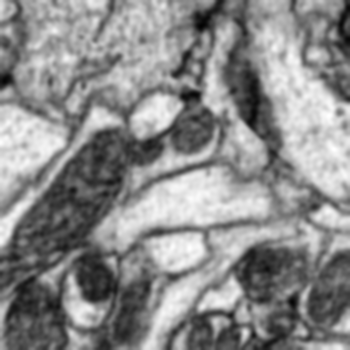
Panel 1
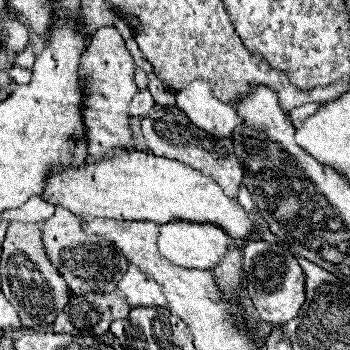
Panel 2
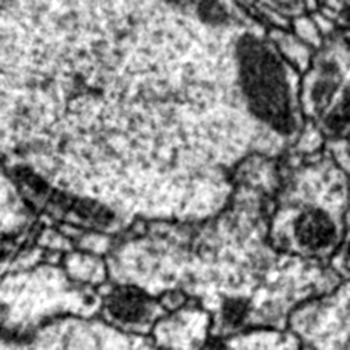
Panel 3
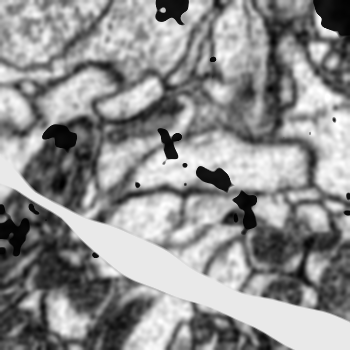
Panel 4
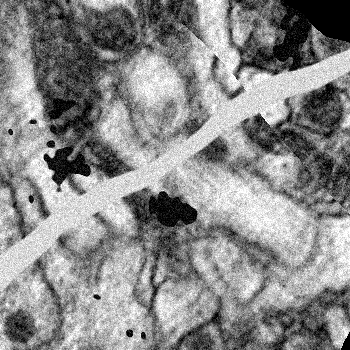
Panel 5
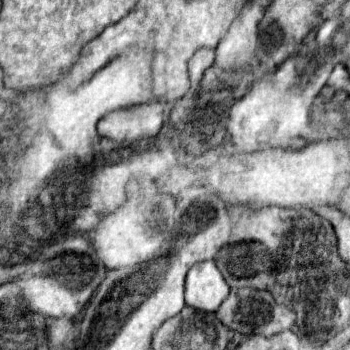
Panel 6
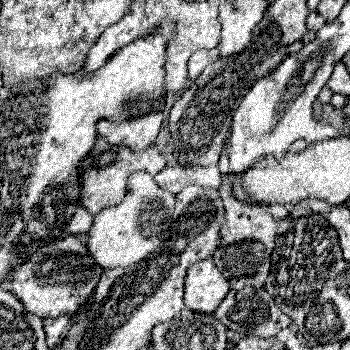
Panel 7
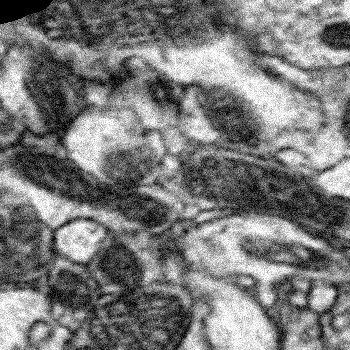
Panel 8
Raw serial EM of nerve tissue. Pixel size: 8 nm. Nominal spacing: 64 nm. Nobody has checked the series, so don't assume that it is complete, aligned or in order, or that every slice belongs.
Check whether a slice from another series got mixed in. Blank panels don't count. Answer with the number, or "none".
3

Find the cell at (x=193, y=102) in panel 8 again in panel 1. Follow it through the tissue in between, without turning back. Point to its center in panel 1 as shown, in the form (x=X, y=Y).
(x=151, y=118)

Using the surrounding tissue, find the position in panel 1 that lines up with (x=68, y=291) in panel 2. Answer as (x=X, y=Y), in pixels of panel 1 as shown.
(x=294, y=297)

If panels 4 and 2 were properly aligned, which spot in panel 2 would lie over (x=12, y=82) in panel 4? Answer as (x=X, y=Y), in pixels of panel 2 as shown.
(x=330, y=102)

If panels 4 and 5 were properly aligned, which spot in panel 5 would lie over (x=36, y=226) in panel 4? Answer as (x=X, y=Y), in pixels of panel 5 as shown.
(x=71, y=59)

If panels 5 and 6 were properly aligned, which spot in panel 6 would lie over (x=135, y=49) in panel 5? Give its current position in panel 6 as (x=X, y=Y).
(x=104, y=261)

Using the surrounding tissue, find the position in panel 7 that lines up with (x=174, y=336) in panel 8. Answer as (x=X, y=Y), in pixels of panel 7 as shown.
(x=326, y=231)

